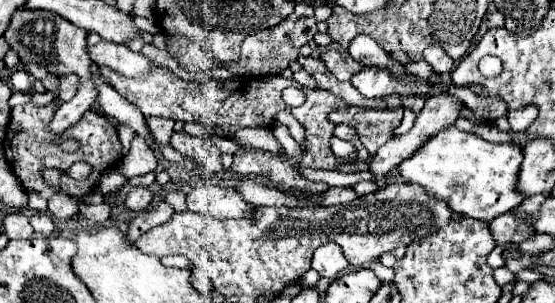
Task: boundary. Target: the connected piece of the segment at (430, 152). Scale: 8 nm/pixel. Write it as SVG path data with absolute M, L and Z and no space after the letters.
M450 126L424 142L412 158L406 158L400 164L398 174L404 182L418 184L434 198L446 202L450 210L468 218L490 222L524 200L524 194L516 192L520 162L522 150L518 144L492 144L472 132L460 132L456 126Z

